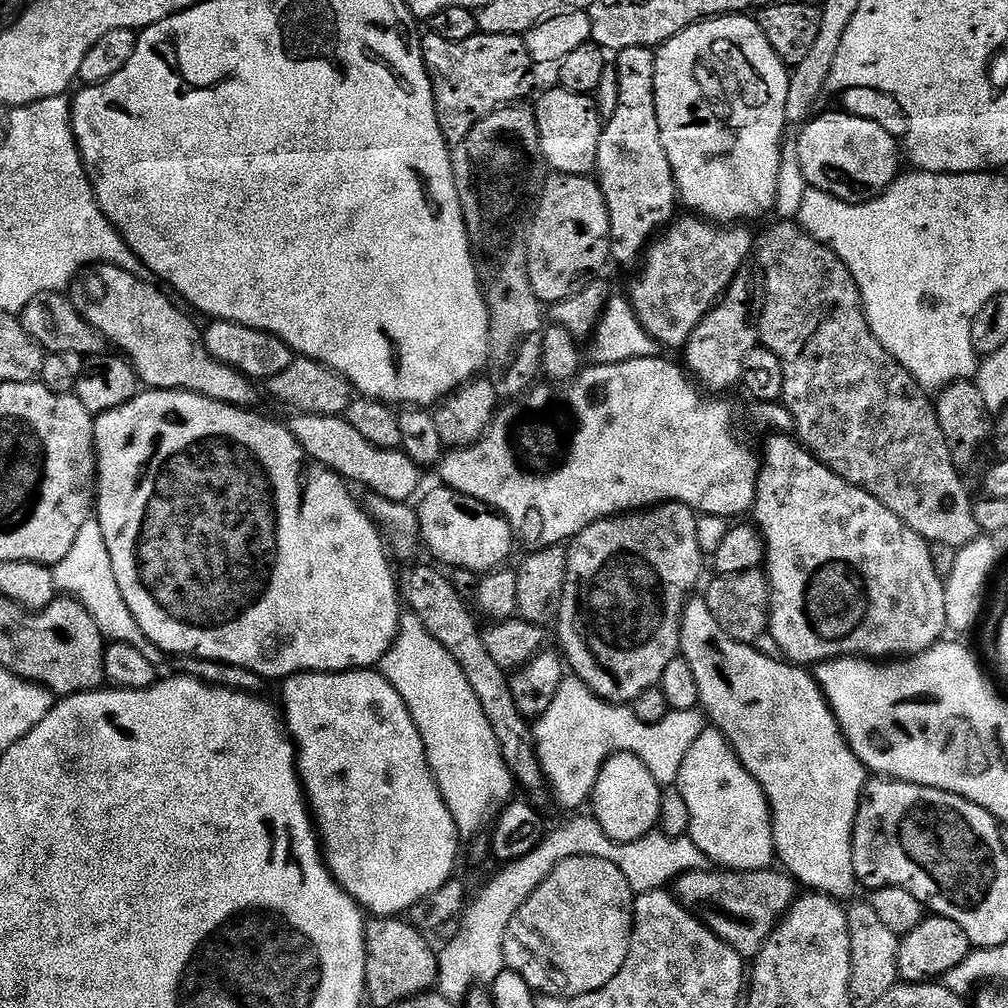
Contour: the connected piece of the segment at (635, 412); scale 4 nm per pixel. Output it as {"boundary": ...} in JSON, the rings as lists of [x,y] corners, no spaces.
{"boundary":[[[655,356],[654,358],[638,358],[621,364],[592,364],[581,370],[573,380],[567,381],[563,386],[544,382],[544,385],[541,383],[533,387],[527,394],[505,403],[508,405],[505,408],[503,405],[497,411],[495,420],[488,428],[487,436],[483,436],[478,443],[472,444],[469,448],[449,451],[441,459],[438,465],[440,476],[444,479],[441,481],[447,487],[453,488],[455,492],[461,492],[470,498],[478,498],[478,502],[482,502],[487,508],[501,513],[508,525],[512,527],[515,539],[519,543],[521,540],[522,543],[529,544],[527,547],[532,550],[563,545],[596,520],[631,514],[637,510],[647,510],[662,504],[685,504],[687,508],[693,508],[697,514],[725,518],[740,516],[743,512],[751,513],[758,495],[756,484],[760,480],[761,457],[757,453],[756,456],[752,453],[750,445],[740,441],[740,436],[736,433],[736,420],[732,417],[732,408],[724,401],[724,398],[705,394],[693,383],[689,373],[679,363],[671,364],[664,359]]]}

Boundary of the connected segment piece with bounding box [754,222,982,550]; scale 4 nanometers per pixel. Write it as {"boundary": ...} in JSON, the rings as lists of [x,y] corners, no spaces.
{"boundary":[[[776,222],[776,225],[761,240],[759,237],[754,248],[754,260],[760,263],[761,273],[762,271],[768,272],[768,292],[766,288],[766,295],[762,300],[762,315],[758,320],[758,340],[763,347],[769,348],[776,354],[782,362],[784,371],[782,403],[792,416],[794,432],[799,443],[803,444],[817,460],[821,460],[833,472],[837,472],[843,480],[856,485],[857,488],[863,488],[874,498],[882,501],[907,528],[914,530],[923,540],[928,541],[929,545],[941,544],[944,548],[959,550],[965,548],[970,541],[977,540],[982,531],[972,516],[973,501],[968,500],[964,480],[960,477],[961,469],[952,458],[952,451],[946,442],[946,434],[942,434],[942,426],[938,422],[933,397],[913,381],[908,371],[886,351],[882,342],[878,342],[878,338],[872,333],[872,327],[868,324],[868,316],[864,312],[864,300],[860,297],[860,287],[857,286],[856,279],[852,277],[852,271],[848,269],[848,265],[841,260],[838,253],[832,251],[827,244],[818,242],[811,232],[805,232],[796,222]]]}

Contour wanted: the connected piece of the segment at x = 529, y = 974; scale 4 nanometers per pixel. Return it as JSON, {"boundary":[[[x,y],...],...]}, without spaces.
{"boundary":[[[571,856],[558,866],[530,894],[530,898],[514,914],[508,928],[502,932],[502,951],[505,965],[531,986],[540,996],[581,996],[590,994],[626,962],[632,941],[632,918],[634,915],[634,893],[626,874],[614,866],[593,856]]]}

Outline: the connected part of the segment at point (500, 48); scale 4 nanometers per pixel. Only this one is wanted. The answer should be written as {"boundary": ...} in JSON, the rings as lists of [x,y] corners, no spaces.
{"boundary":[[[435,34],[423,37],[424,64],[432,83],[438,126],[450,146],[461,144],[482,118],[500,108],[516,106],[536,84],[534,65],[520,34],[477,34],[465,40],[447,40]]]}

